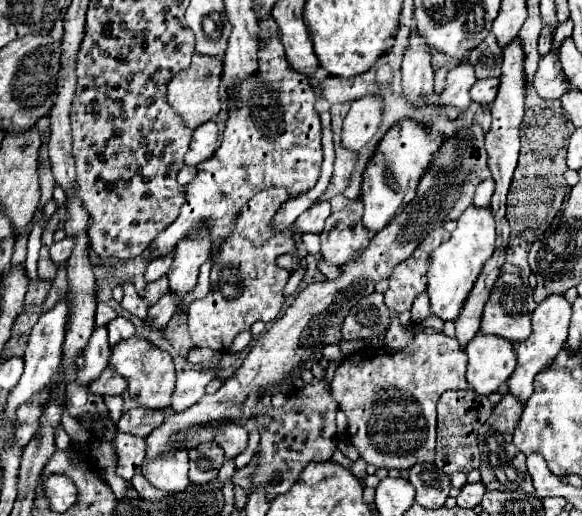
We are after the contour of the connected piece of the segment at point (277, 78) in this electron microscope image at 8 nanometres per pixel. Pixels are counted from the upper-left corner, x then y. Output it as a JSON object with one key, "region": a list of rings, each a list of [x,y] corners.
{"region":[[[272,32],[266,38],[266,44],[262,44],[262,48],[258,50],[258,72],[250,80],[240,84],[236,98],[240,102],[240,108],[228,112],[228,122],[226,122],[224,140],[222,140],[220,148],[214,152],[214,156],[210,160],[204,160],[202,164],[198,164],[196,178],[186,186],[186,202],[182,204],[180,216],[164,232],[160,232],[158,238],[150,244],[152,258],[172,252],[184,236],[194,234],[200,226],[210,228],[212,242],[214,242],[212,256],[216,256],[218,242],[222,242],[232,232],[238,210],[254,194],[258,194],[260,190],[266,190],[270,186],[288,188],[294,196],[314,188],[314,184],[320,176],[320,166],[322,166],[322,146],[320,146],[322,126],[320,126],[320,116],[314,110],[316,94],[310,86],[310,80],[306,76],[298,74],[296,70],[292,70],[292,66],[288,64],[278,32]]]}

